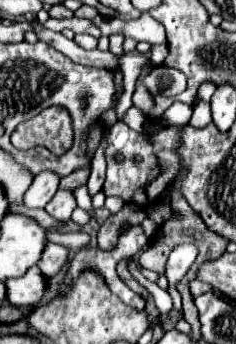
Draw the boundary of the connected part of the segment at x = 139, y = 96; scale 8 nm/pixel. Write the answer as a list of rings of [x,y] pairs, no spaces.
[[[136,83],[136,91],[134,91],[134,105],[140,107],[145,114],[152,113],[154,109],[154,99],[150,93],[146,93],[146,89],[142,87],[142,83]]]

